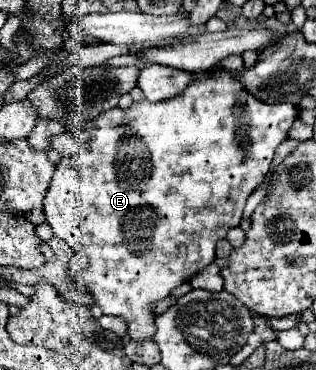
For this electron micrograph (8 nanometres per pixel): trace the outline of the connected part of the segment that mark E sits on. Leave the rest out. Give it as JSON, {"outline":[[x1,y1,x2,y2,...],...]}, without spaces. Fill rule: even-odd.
{"outline":[[213,68,213,72,207,70,207,72,193,74,193,80,189,82,189,86,175,98,169,98,163,102,139,100,139,102,133,102,125,110,121,110,121,108,105,110,97,118,85,122,81,128,75,128,71,132,71,136,79,142,79,152,73,156,61,158,61,162,55,168,55,174,49,184,49,192,43,202,43,212,45,212,49,226,53,228,53,234,57,238,65,240,75,252,77,260,71,260,69,276,79,284,81,290,87,290,95,296,95,302,101,306,103,314,123,316,129,324,129,334,133,340,145,340,145,338,153,336,155,314,151,314,151,310,149,310,149,306,153,302,169,296,169,292,173,288,181,286,183,282,187,282,191,276,195,276,197,272,201,272,205,266,209,266,213,262,217,240,225,238,229,228,239,226,239,222,243,218,241,212,243,212,243,206,245,206,249,194,261,184,263,176,269,172,277,146,289,136,289,130,291,130,293,122,297,120,295,104,287,104,287,102,285,104,267,104,267,102,251,96,251,92,247,92,247,88,243,86,241,78,243,78,243,70]]}

